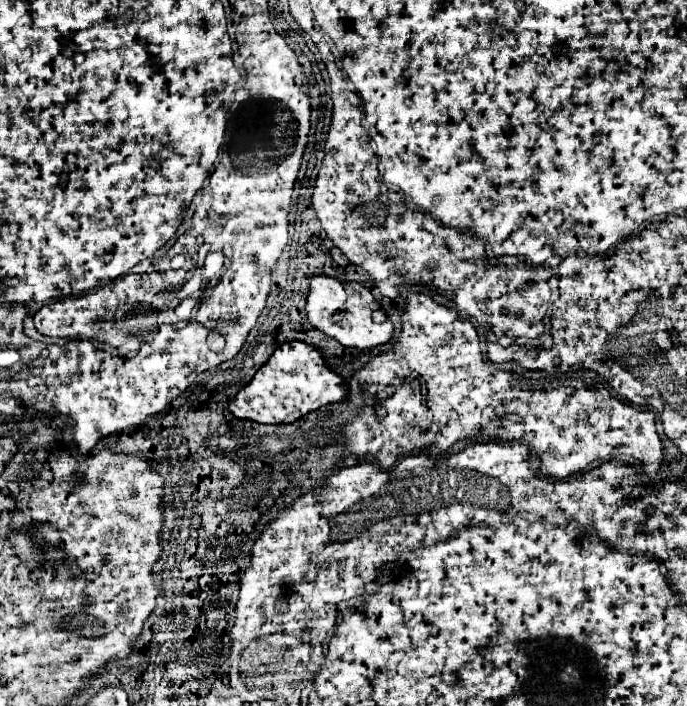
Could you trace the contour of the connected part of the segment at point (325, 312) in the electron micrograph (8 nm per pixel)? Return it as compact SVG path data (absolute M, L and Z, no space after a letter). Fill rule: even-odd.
M313 277L307 297L307 315L309 323L315 329L333 337L343 347L365 351L385 345L393 337L393 323L385 323L385 313L381 313L381 305L361 283L345 283L331 277Z

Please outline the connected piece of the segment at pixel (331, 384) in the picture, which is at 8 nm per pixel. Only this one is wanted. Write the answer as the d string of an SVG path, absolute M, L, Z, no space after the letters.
M291 341L275 349L269 361L255 373L251 383L245 385L229 401L229 411L237 419L249 419L255 423L293 423L303 415L317 411L323 405L345 401L347 393L347 381L329 369L317 347L301 341Z

